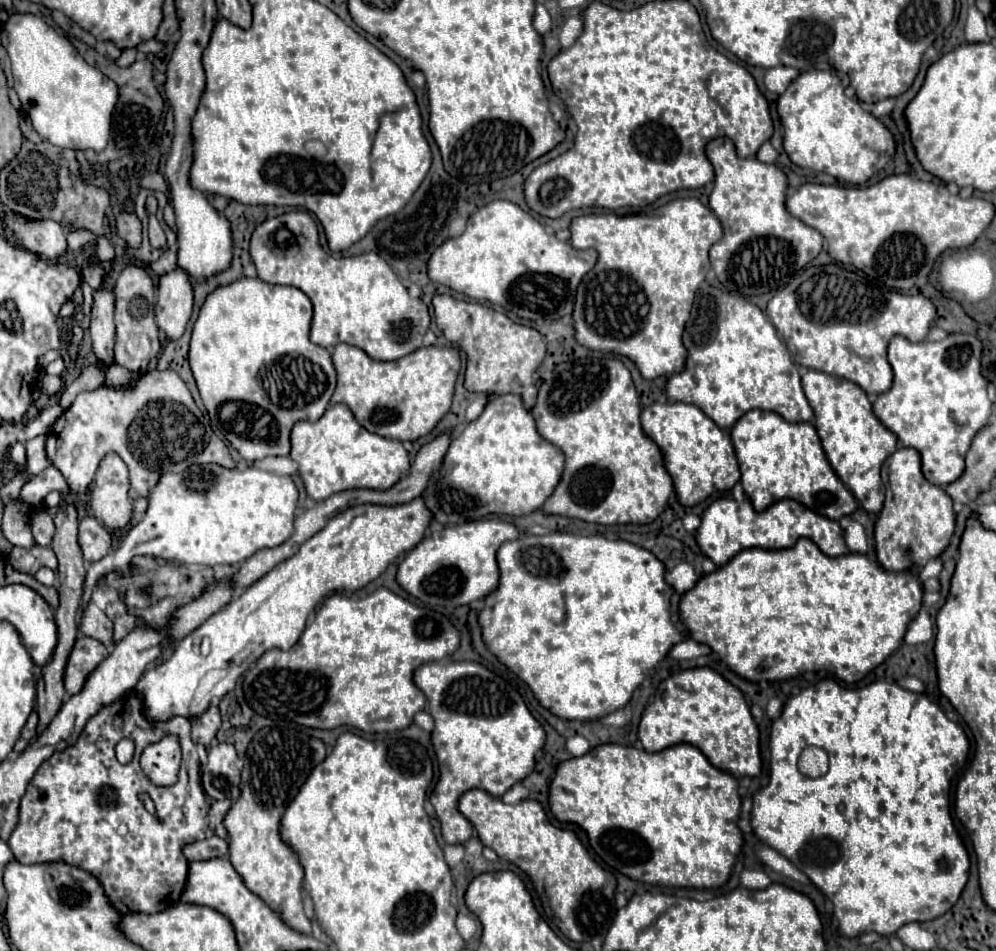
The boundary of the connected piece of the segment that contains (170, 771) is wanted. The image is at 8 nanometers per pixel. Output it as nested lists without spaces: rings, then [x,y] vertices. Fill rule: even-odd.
[[[167,736],[141,754],[141,768],[155,786],[171,786],[179,774],[179,738]]]

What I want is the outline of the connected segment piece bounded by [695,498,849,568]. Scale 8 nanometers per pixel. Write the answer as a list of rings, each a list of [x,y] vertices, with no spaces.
[[[733,498],[715,500],[701,516],[701,526],[695,530],[695,542],[703,554],[707,554],[717,568],[725,566],[735,554],[745,548],[763,548],[763,550],[783,550],[791,548],[795,540],[809,538],[819,550],[827,556],[847,554],[847,546],[843,540],[843,530],[835,520],[823,518],[813,510],[805,508],[795,500],[781,500],[769,506],[765,512],[755,512],[749,500],[735,502]]]

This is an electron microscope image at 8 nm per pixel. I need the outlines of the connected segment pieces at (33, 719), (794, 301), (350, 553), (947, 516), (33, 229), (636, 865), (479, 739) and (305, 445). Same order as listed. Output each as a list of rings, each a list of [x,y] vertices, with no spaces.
[[[33,712],[33,714],[29,716],[27,724],[25,724],[23,730],[21,730],[21,738],[19,738],[19,742],[15,744],[15,752],[23,752],[23,750],[27,748],[27,744],[35,738],[35,734],[37,734],[37,714]]]
[[[825,264],[813,266],[803,270],[795,276],[777,296],[771,298],[767,304],[767,316],[783,336],[789,346],[793,360],[801,366],[815,368],[839,378],[847,378],[859,384],[867,394],[881,394],[887,392],[893,384],[893,370],[887,360],[887,346],[889,340],[897,334],[909,338],[911,342],[921,342],[931,330],[931,324],[937,316],[935,304],[917,294],[899,294],[893,290],[879,290],[879,288],[865,288],[865,284],[857,278],[857,274],[841,264]]]
[[[415,498],[409,504],[401,506],[363,504],[337,514],[321,532],[303,542],[295,556],[277,564],[269,574],[245,588],[233,602],[229,602],[229,606],[207,618],[197,630],[193,630],[193,634],[187,634],[165,662],[155,664],[139,678],[135,692],[141,694],[143,714],[151,722],[167,722],[173,716],[185,716],[189,720],[201,716],[209,708],[209,704],[213,704],[213,700],[223,698],[235,688],[241,674],[253,662],[257,662],[265,650],[289,650],[305,630],[307,616],[323,598],[327,598],[335,590],[355,592],[365,588],[369,582],[379,578],[399,554],[415,548],[423,540],[431,518],[433,514],[425,508],[421,498]]]
[[[901,446],[893,452],[881,470],[887,490],[885,506],[875,522],[877,560],[889,572],[903,572],[911,566],[923,568],[931,558],[937,558],[951,542],[955,532],[955,512],[949,494],[931,482],[921,472],[921,456],[915,448]]]
[[[7,212],[5,214],[5,222],[7,226],[13,230],[13,234],[17,236],[17,242],[33,252],[39,254],[41,258],[55,262],[61,256],[65,256],[67,252],[67,232],[51,220],[27,220],[19,214]]]
[[[619,744],[597,746],[581,758],[571,758],[571,760],[559,764],[555,778],[551,782],[549,802],[551,802],[551,812],[555,814],[557,820],[575,822],[577,826],[581,826],[587,832],[591,848],[597,852],[597,856],[609,868],[613,868],[613,870],[617,870],[617,872],[621,872],[633,880],[647,882],[647,884],[663,884],[663,886],[673,886],[673,888],[719,888],[729,880],[731,868],[733,868],[733,864],[735,864],[735,860],[743,848],[743,834],[741,834],[739,826],[735,824],[735,820],[741,816],[739,782],[729,772],[715,768],[705,758],[705,754],[701,754],[701,750],[693,748],[691,744],[677,744],[677,746],[671,746],[671,748],[657,752],[657,754],[647,754],[643,750],[637,750],[631,746],[619,746]]]
[[[451,662],[451,664],[423,664],[415,672],[415,684],[427,696],[427,710],[435,718],[433,746],[439,758],[441,778],[431,794],[431,804],[441,820],[441,834],[447,844],[463,844],[471,838],[471,822],[459,812],[457,802],[467,790],[479,788],[501,798],[513,784],[529,776],[535,768],[535,752],[545,744],[543,726],[531,716],[521,694],[495,672],[479,662]]]
[[[345,404],[331,406],[317,422],[297,422],[291,432],[291,458],[299,464],[307,496],[317,502],[351,488],[389,490],[409,472],[403,444],[367,432]]]

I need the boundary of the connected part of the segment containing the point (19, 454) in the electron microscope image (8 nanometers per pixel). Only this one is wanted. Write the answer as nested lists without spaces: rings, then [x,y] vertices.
[[[21,442],[13,444],[13,448],[11,448],[11,460],[13,460],[21,470],[25,470],[25,466],[27,466],[27,462],[25,462],[25,446],[23,446]]]

